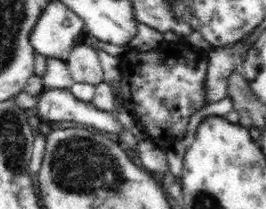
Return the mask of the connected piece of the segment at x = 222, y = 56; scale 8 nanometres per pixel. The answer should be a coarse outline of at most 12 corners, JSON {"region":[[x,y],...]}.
{"region":[[245,39],[207,49],[205,101],[227,97],[228,76],[250,49]]}

